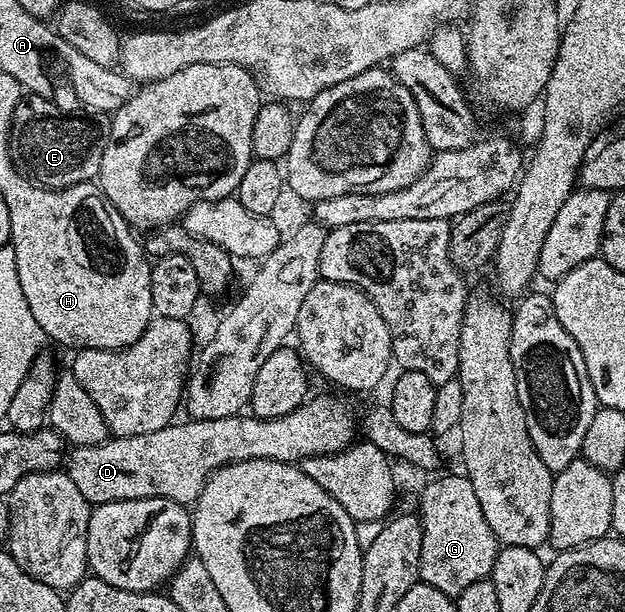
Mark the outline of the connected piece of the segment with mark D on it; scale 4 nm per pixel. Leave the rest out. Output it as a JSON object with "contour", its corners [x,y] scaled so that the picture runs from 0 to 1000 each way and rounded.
{"contour":[[[502,649],[483,657],[474,672],[461,672],[461,678],[448,678],[442,685],[422,685],[405,678],[382,678],[358,685],[333,685],[312,688],[298,685],[293,694],[274,691],[256,704],[243,704],[237,711],[205,711],[203,714],[178,712],[158,727],[126,727],[109,740],[109,771],[115,789],[142,819],[146,827],[165,825],[174,819],[210,819],[226,812],[254,812],[275,815],[282,822],[304,828],[315,819],[320,802],[326,802],[330,781],[342,768],[370,760],[379,753],[397,750],[435,750],[437,753],[482,755],[486,747],[541,740],[555,734],[568,719],[570,681],[547,655],[534,649]]]}

